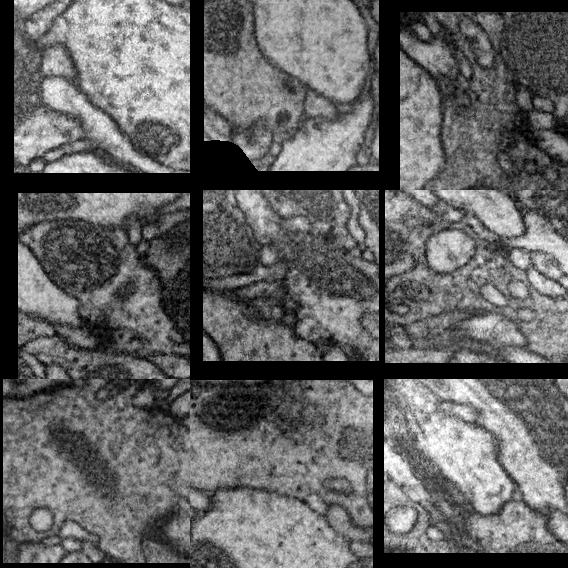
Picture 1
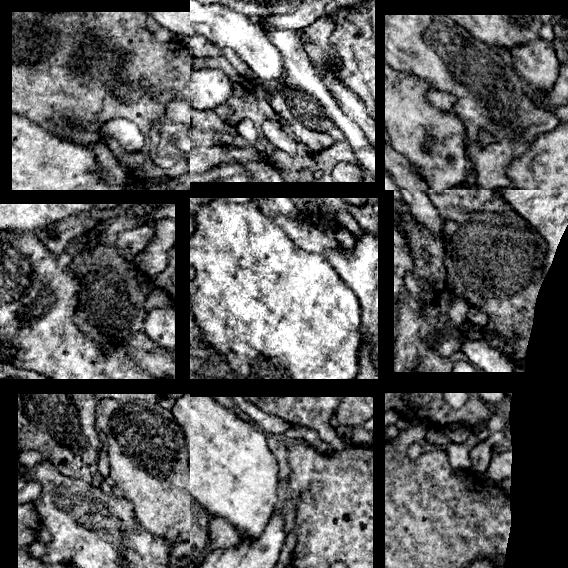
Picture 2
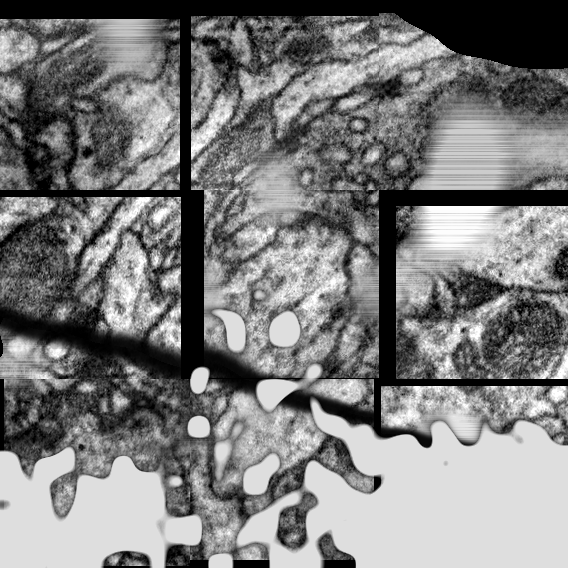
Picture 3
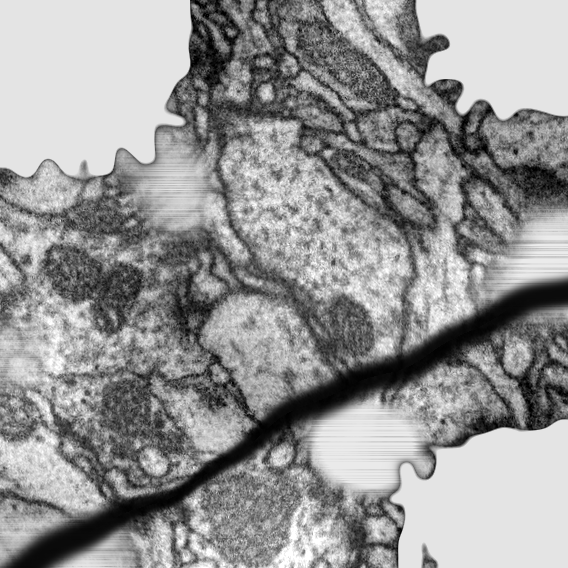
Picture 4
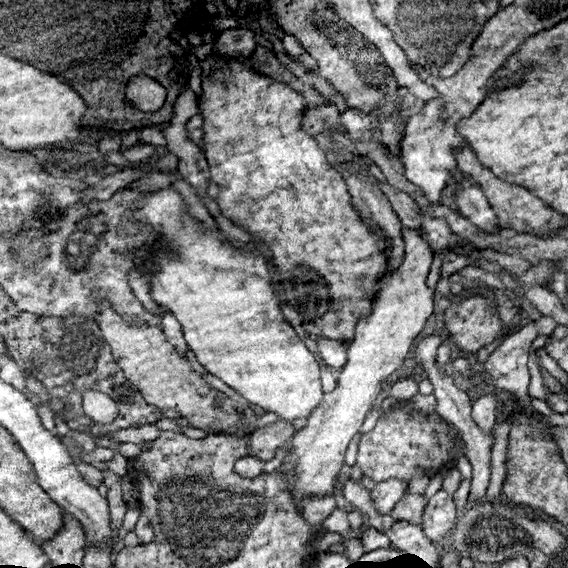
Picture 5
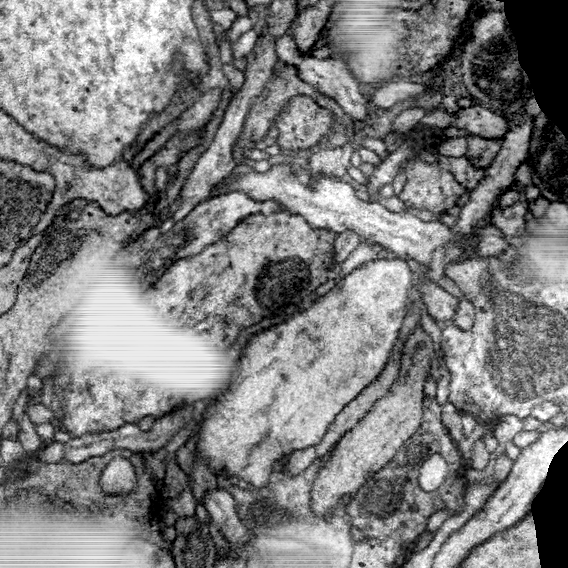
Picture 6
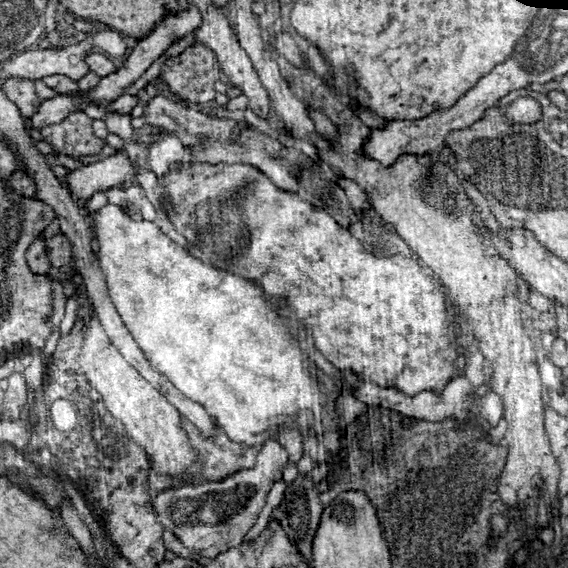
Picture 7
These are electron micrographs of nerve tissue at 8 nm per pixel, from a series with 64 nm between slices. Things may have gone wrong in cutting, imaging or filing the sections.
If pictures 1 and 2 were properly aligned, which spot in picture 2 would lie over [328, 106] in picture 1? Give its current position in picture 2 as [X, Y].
[234, 543]

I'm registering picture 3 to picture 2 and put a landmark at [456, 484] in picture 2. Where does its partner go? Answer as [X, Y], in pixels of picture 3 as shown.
[52, 436]

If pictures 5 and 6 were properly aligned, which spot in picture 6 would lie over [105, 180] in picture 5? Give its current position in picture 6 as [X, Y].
[208, 503]

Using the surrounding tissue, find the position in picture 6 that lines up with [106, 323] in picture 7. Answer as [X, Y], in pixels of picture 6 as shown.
[390, 376]

